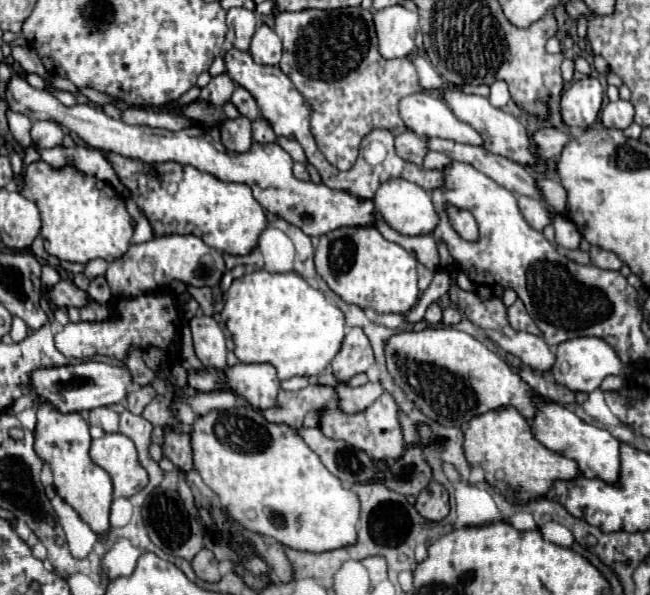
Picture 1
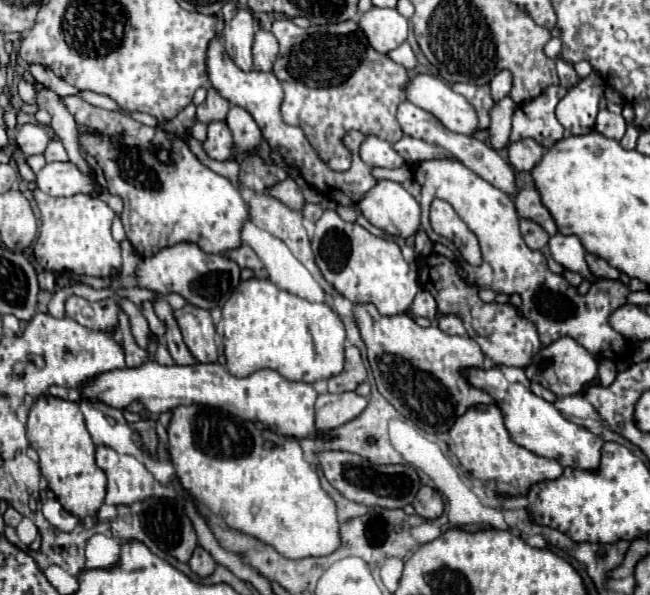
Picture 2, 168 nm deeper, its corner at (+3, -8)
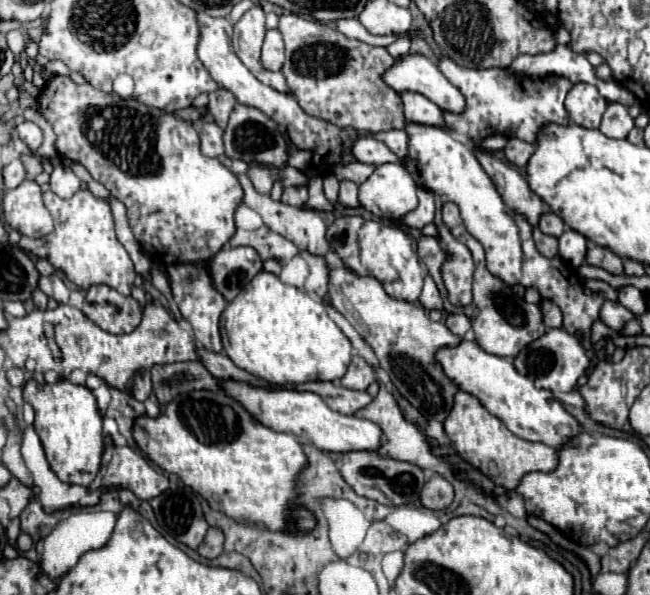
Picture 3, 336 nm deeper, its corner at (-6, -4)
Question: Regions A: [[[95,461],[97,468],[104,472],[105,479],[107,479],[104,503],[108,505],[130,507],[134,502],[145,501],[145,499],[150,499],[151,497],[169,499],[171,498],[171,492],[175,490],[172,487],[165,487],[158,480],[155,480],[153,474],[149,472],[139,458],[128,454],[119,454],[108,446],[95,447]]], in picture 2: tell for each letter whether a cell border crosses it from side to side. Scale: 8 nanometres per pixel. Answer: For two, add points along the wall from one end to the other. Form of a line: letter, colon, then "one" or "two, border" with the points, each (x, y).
A: one

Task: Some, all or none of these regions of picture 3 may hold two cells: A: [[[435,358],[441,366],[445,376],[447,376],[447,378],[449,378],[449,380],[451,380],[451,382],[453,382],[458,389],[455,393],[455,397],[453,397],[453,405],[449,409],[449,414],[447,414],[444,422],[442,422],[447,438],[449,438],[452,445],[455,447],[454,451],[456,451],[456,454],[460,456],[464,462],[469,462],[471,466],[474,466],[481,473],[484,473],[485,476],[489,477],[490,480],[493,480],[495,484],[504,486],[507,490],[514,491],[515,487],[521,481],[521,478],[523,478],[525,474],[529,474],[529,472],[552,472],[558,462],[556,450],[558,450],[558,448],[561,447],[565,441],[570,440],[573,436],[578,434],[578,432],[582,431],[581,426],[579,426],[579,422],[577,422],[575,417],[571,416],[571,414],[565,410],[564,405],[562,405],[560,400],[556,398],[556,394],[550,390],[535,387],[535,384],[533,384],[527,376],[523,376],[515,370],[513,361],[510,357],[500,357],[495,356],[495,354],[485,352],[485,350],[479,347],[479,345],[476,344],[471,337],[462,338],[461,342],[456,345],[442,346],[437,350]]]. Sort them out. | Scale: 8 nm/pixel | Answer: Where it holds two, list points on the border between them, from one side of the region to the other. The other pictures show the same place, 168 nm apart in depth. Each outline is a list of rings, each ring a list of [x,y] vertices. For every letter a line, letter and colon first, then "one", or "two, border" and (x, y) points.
A: two, border (458, 391), (470, 393), (519, 437), (540, 441), (550, 445), (555, 451)

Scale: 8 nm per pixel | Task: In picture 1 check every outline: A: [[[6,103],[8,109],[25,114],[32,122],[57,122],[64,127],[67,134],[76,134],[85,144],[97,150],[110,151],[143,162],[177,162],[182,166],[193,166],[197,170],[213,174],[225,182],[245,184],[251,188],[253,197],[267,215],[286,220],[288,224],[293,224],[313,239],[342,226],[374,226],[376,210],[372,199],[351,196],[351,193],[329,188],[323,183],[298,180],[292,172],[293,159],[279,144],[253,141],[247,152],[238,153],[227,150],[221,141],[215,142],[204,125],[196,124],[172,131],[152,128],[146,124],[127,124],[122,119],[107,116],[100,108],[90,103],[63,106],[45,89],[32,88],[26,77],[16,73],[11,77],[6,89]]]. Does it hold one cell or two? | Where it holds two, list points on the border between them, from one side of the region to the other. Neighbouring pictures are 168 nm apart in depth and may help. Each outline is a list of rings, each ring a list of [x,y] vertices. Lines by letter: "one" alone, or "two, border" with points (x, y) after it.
A: one

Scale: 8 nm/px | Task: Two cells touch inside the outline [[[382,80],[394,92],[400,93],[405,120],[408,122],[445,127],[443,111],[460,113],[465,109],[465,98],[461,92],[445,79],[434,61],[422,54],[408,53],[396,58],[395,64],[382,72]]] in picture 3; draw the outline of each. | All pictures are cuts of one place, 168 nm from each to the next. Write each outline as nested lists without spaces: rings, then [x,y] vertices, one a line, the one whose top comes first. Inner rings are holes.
[[[408,53],[406,56],[395,59],[395,64],[390,65],[390,68],[385,69],[382,72],[382,80],[392,88],[394,92],[400,93],[405,91],[419,92],[437,104],[441,111],[448,111],[452,113],[460,113],[465,109],[465,98],[461,92],[457,91],[457,88],[453,87],[453,84],[449,80],[445,79],[445,76],[439,71],[439,67],[436,63],[429,58],[426,58],[422,54]]]
[[[400,92],[401,103],[408,122],[445,127],[443,111],[419,92]]]

